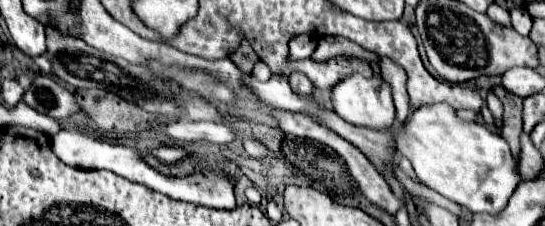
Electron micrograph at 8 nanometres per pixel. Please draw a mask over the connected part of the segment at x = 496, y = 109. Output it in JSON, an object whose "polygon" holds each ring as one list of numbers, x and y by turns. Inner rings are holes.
{"polygon":[[490,89,488,95,486,95,486,105,488,105,488,109,490,109,492,115,494,115,494,127,496,127,498,133,500,133,500,131,502,131,502,101,494,95,492,89]]}

